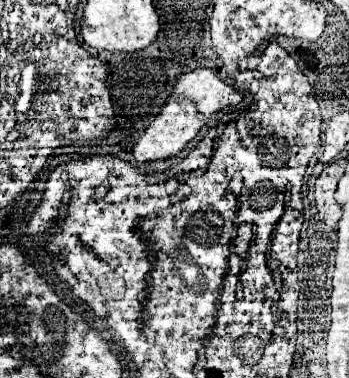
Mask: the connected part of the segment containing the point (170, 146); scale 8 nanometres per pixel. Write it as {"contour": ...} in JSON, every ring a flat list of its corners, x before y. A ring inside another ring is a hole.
{"contour":[[198,68,198,70,192,70,184,76,180,76,174,86,174,94,172,94,170,102,162,108,162,112,156,116,156,120,144,130,144,134,136,142,136,146,132,150,136,162,148,164,154,160,166,160,166,158,176,156,180,150,186,148,186,144,190,140,196,138,196,134,212,118,212,114,226,110,230,106,238,106,240,102,242,102,242,96,232,86,222,82,216,76,216,72,212,72,212,70]]}

